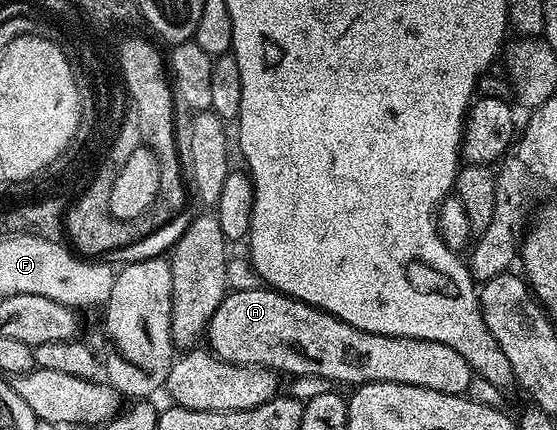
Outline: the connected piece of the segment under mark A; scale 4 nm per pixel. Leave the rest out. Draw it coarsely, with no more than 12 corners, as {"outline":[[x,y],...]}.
{"outline":[[269,286],[227,291],[229,364],[469,393],[444,342],[353,328]]}

